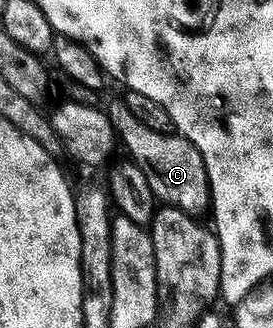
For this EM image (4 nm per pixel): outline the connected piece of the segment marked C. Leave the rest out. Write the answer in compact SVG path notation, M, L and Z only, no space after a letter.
M117 99L107 105L109 122L113 125L113 132L125 144L128 160L143 171L147 183L151 187L154 198L165 205L174 205L185 213L201 215L211 205L209 196L209 175L201 158L201 152L185 137L170 131L160 133L151 131L151 127L143 127L135 115L125 106L124 100Z

